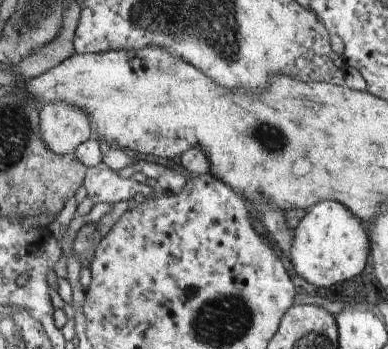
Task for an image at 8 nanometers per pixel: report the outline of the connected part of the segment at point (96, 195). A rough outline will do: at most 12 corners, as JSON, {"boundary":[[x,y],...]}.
{"boundary":[[101,162],[86,173],[87,197],[94,205],[123,202],[159,191],[122,179]]}

